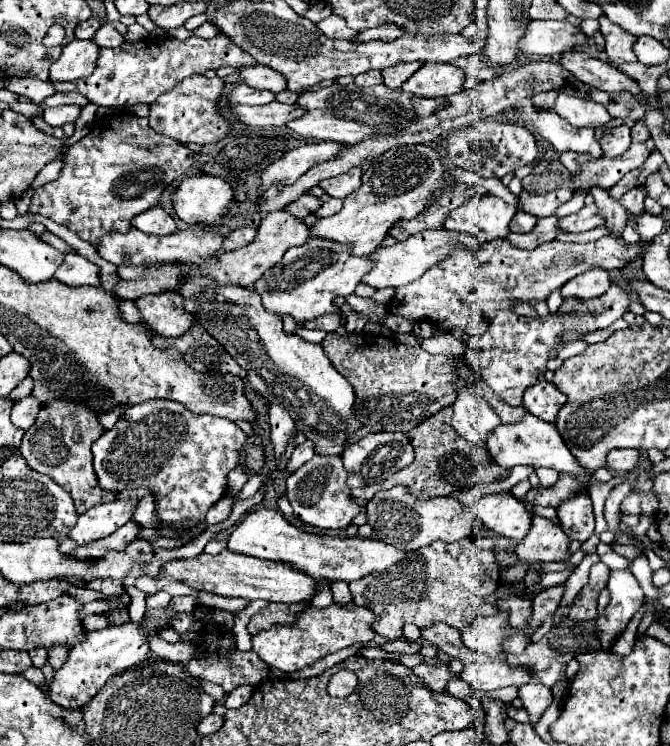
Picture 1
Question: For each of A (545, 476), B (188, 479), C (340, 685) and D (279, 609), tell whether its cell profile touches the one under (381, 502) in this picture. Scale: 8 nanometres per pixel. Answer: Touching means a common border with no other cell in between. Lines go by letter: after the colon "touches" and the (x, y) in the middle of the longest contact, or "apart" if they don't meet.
A: apart
B: apart
C: apart
D: apart

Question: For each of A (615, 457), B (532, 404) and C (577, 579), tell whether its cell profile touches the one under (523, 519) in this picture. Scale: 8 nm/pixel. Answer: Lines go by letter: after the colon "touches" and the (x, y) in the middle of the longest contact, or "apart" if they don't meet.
A: apart
B: apart
C: apart

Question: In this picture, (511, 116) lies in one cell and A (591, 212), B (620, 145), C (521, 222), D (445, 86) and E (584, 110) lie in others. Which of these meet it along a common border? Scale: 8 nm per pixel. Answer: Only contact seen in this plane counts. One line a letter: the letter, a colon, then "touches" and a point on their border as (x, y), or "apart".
A: apart
B: touches (601, 147)
C: apart
D: apart
E: touches (568, 122)

